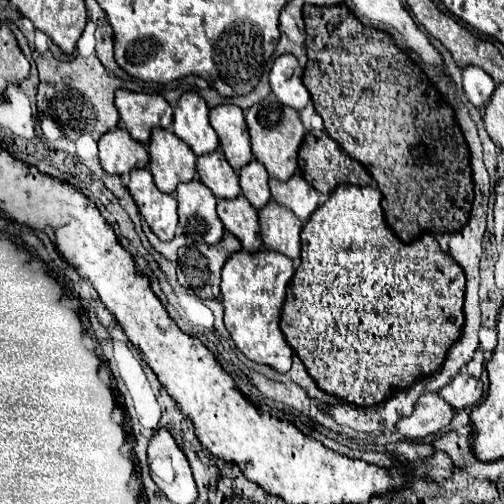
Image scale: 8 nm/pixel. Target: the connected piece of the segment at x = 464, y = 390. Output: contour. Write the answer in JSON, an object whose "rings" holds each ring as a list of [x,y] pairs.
{"rings":[[[457,374],[445,388],[439,390],[439,396],[443,396],[455,410],[475,406],[483,396],[483,382],[473,378],[471,374]]]}

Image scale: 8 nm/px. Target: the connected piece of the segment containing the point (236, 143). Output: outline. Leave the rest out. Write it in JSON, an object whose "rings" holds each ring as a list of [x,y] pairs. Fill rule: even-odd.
{"rings":[[[235,104],[215,106],[209,112],[209,122],[219,136],[227,162],[239,172],[249,160],[253,160],[243,110]]]}

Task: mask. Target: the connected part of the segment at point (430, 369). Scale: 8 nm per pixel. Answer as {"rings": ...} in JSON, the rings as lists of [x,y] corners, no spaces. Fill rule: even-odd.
{"rings":[[[343,184],[343,186],[335,188],[335,192],[331,192],[329,200],[313,212],[313,216],[301,230],[301,264],[295,270],[295,276],[287,288],[287,298],[285,298],[283,312],[281,312],[281,330],[283,330],[285,338],[289,340],[289,346],[303,360],[309,376],[317,382],[317,386],[323,392],[333,394],[341,400],[347,400],[349,404],[355,404],[355,406],[375,406],[375,404],[381,404],[383,400],[391,398],[397,390],[407,390],[419,378],[425,378],[427,374],[435,374],[441,370],[447,350],[451,348],[453,342],[459,340],[461,330],[463,330],[463,320],[465,320],[463,296],[465,296],[463,268],[459,268],[459,264],[439,248],[439,242],[431,234],[423,234],[421,238],[413,240],[411,244],[403,244],[385,224],[383,208],[381,208],[381,192],[373,186]]]}

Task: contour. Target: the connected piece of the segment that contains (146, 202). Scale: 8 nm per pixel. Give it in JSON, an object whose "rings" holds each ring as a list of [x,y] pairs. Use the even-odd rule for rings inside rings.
{"rings":[[[147,168],[131,170],[129,192],[139,206],[143,218],[147,220],[149,228],[157,234],[159,240],[173,240],[175,236],[175,216],[177,216],[177,200],[171,194],[161,192],[153,176]]]}

